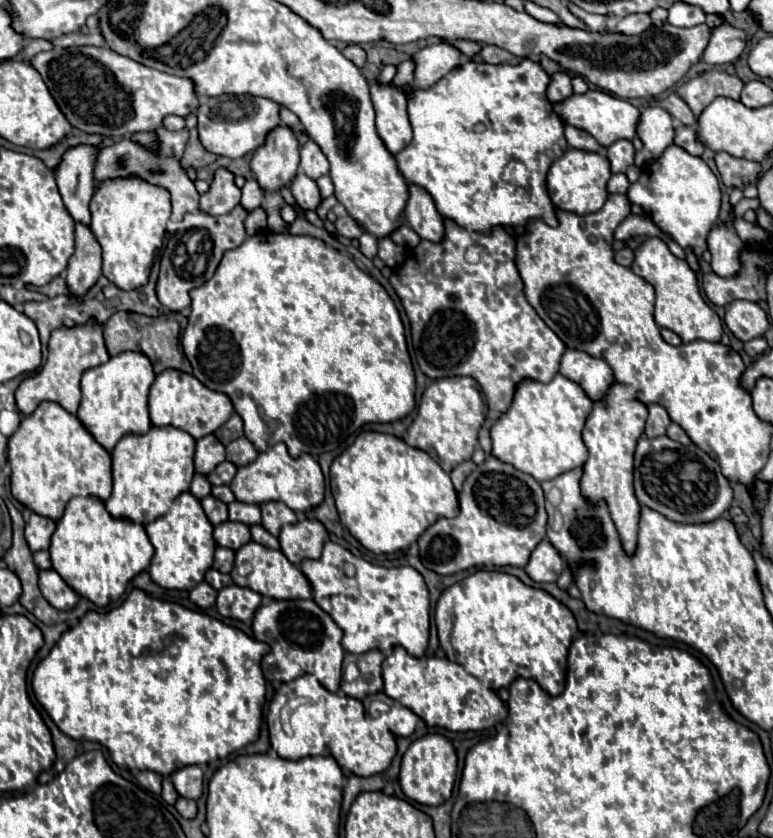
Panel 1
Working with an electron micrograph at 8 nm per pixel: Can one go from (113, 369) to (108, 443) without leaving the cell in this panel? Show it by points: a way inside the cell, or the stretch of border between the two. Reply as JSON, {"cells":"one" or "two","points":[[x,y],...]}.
{"cells":"one","points":[[104,439]]}

